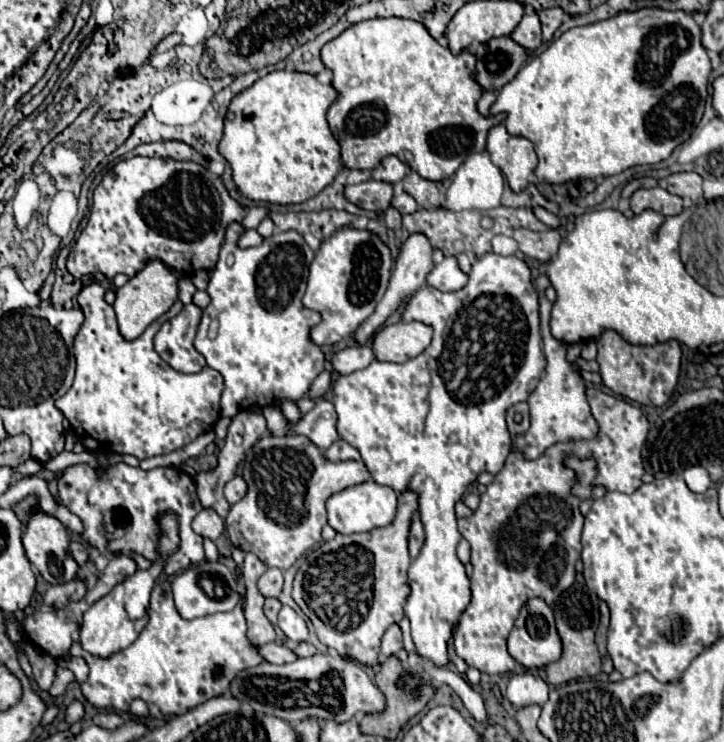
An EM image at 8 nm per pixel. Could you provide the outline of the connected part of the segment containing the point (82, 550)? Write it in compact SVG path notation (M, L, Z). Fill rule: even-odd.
M73 540L71 546L69 546L69 550L71 550L71 554L73 554L73 558L75 558L75 562L77 562L79 566L83 566L83 564L87 562L87 548L85 548L83 542Z

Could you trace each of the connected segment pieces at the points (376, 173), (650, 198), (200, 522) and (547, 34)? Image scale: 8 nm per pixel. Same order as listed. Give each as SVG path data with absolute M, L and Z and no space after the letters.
M387 156L375 170L373 170L373 178L375 180L383 180L389 184L397 184L399 180L405 178L407 166L397 158L397 156Z
M661 186L641 188L631 196L631 210L635 214L641 214L647 208L651 208L663 216L673 216L673 214L679 214L683 210L683 200L679 196L667 192Z
M201 510L195 518L193 518L193 530L203 536L203 538L209 538L209 540L217 540L223 530L225 530L225 524L223 520L217 516L215 510Z
M549 8L549 10L541 10L539 12L539 18L541 18L541 24L543 24L543 42L549 42L555 34L555 30L561 26L561 20L563 20L563 10L561 8Z

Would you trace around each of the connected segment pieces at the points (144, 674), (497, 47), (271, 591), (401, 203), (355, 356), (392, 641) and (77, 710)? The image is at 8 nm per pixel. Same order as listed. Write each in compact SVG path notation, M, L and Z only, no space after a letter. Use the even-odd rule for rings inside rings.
M169 582L155 584L149 622L129 648L115 652L109 658L99 658L85 652L79 640L75 640L71 656L83 656L91 668L87 680L81 684L87 702L97 708L127 712L129 702L141 698L147 702L153 718L185 714L189 708L195 708L213 696L227 694L229 684L239 670L263 662L247 640L247 624L241 606L235 606L229 612L201 616L197 620L183 620L173 604Z
M499 36L475 48L475 56L475 80L483 86L483 90L499 90L515 78L519 68L527 62L529 52L513 42L511 36Z
M269 568L259 580L257 580L257 588L263 596L273 596L277 598L281 588L283 588L283 572L279 568Z
M407 192L397 194L397 196L391 200L391 206L397 208L401 214L411 214L411 212L417 210L417 202L415 202Z
M355 344L355 346L347 346L339 352L335 352L331 356L331 366L333 366L333 372L337 372L337 374L355 372L355 370L367 368L373 360L375 360L375 356L373 356L371 346Z
M391 624L383 636L381 642L381 654L383 656L393 656L403 648L403 640L401 640L401 628L399 624Z
M73 700L67 710L65 710L65 722L67 724L73 724L73 722L79 722L83 718L83 712L85 712L85 706L79 702L79 700Z

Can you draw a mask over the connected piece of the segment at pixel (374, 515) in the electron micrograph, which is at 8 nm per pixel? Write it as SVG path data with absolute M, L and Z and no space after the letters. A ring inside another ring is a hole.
M367 480L363 484L357 484L333 494L325 506L327 506L327 522L335 532L339 534L369 532L373 528L389 526L393 522L395 508L397 508L397 494L389 486L381 486L373 480Z

